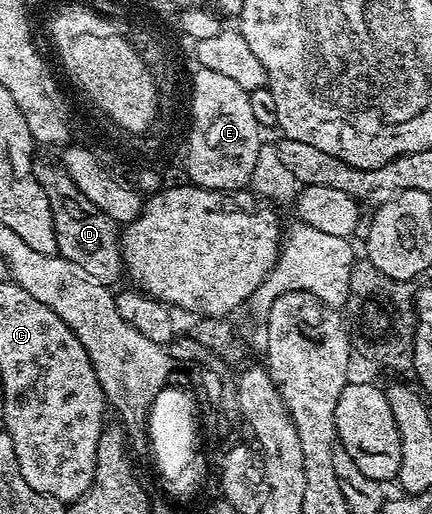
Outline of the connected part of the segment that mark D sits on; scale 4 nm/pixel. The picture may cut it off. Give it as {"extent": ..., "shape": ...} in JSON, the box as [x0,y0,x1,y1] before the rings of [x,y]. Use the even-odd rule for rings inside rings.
{"extent":[31,152,125,287],"shape":[[[36,152],[31,158],[31,170],[33,179],[41,183],[41,191],[45,191],[45,199],[49,199],[49,207],[53,211],[58,254],[77,263],[77,267],[82,267],[103,285],[115,287],[119,276],[122,278],[125,273],[120,226],[81,193],[77,183],[73,183],[73,179],[69,177],[69,171],[63,166],[62,160],[51,153],[54,152]]]}

